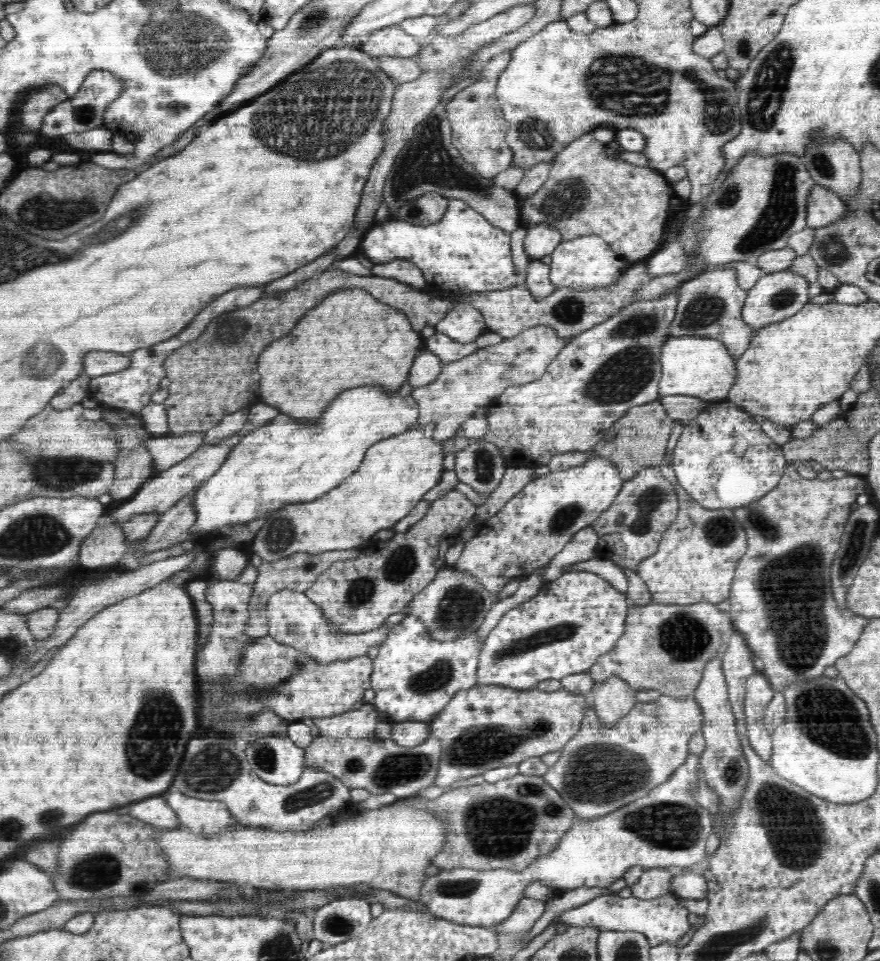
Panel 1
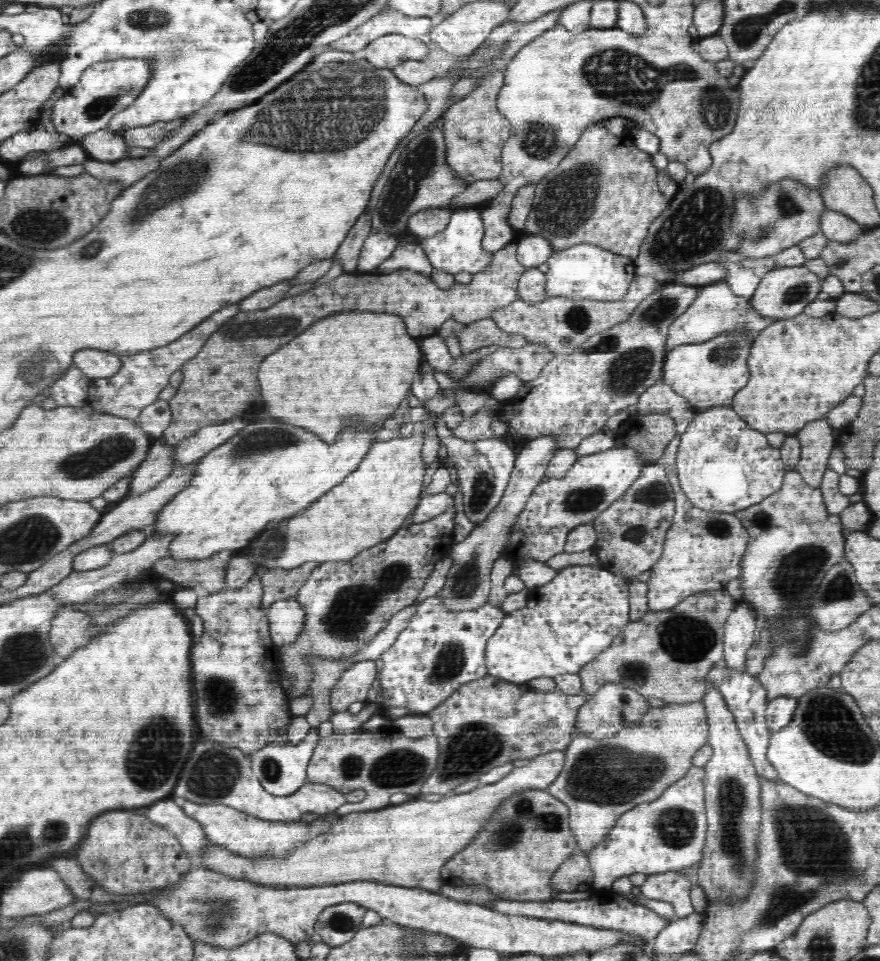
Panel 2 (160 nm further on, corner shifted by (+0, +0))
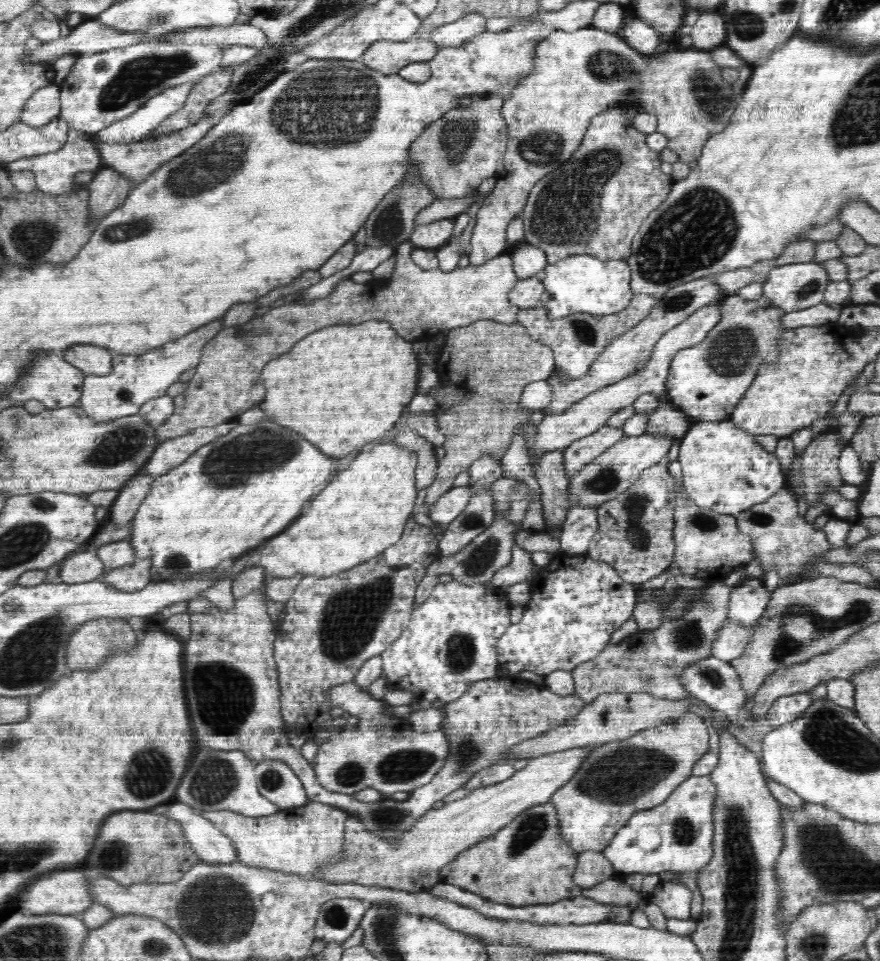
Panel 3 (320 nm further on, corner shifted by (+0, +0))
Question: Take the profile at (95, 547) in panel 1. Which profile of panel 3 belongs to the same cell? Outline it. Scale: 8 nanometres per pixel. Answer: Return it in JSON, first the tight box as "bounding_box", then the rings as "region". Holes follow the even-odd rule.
{"bounding_box":[57,550,103,584],"region":[[[94,550],[80,551],[63,559],[57,582],[78,584],[98,579],[103,574],[103,562]]]}

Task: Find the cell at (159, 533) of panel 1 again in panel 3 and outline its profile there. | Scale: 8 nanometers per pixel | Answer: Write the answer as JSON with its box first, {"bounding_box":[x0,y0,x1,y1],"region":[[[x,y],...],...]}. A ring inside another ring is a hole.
{"bounding_box":[98,558,151,592],"region":[[[135,558],[134,564],[126,564],[122,568],[114,568],[110,572],[103,572],[98,578],[106,585],[124,592],[134,592],[146,588],[151,583],[151,562],[147,558]]]}

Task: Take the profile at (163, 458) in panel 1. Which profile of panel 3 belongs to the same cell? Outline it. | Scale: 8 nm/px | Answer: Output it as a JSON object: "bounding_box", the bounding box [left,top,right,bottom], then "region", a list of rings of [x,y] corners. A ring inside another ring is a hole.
{"bounding_box":[110,472,155,528],"region":[[[139,472],[120,490],[114,504],[110,506],[110,518],[115,528],[126,526],[134,518],[140,504],[147,496],[155,478]]]}

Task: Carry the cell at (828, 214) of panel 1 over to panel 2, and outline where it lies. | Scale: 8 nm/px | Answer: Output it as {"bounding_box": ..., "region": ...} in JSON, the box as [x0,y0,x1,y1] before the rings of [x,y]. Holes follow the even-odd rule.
{"bounding_box":[820,208,864,244],"region":[[[824,208],[824,214],[820,216],[820,226],[828,240],[840,244],[852,243],[864,232],[861,225],[848,215],[829,208]]]}

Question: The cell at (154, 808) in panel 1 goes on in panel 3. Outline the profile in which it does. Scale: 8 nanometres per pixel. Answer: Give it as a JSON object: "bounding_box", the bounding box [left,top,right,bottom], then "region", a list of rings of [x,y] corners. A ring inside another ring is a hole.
{"bounding_box":[164,800,239,864],"region":[[[173,800],[164,816],[178,821],[184,829],[187,842],[201,861],[210,864],[232,864],[239,861],[235,845],[220,832],[214,823],[206,820],[198,810],[189,804]]]}

